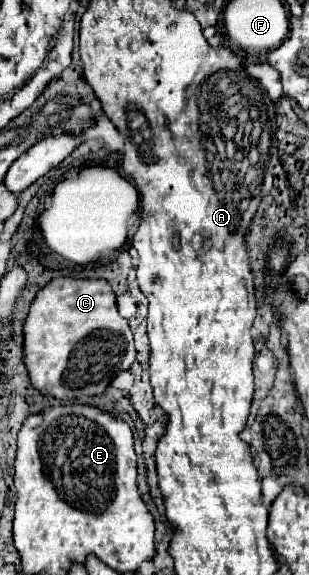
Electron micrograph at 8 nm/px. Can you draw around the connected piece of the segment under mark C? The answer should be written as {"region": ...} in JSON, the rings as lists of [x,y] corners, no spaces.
{"region":[[[91,278],[51,280],[37,292],[29,308],[23,354],[31,384],[39,392],[59,400],[103,394],[109,382],[121,370],[129,370],[135,360],[133,334],[127,320],[117,310],[111,284]]]}

